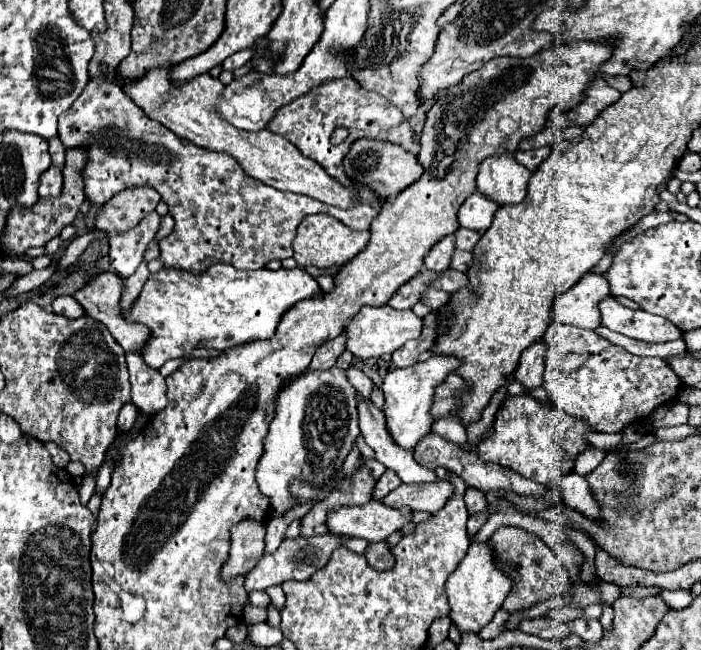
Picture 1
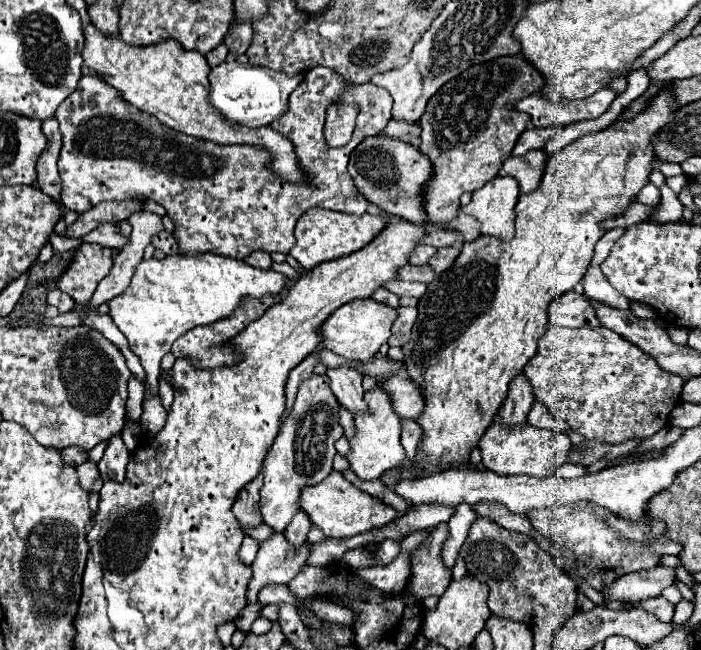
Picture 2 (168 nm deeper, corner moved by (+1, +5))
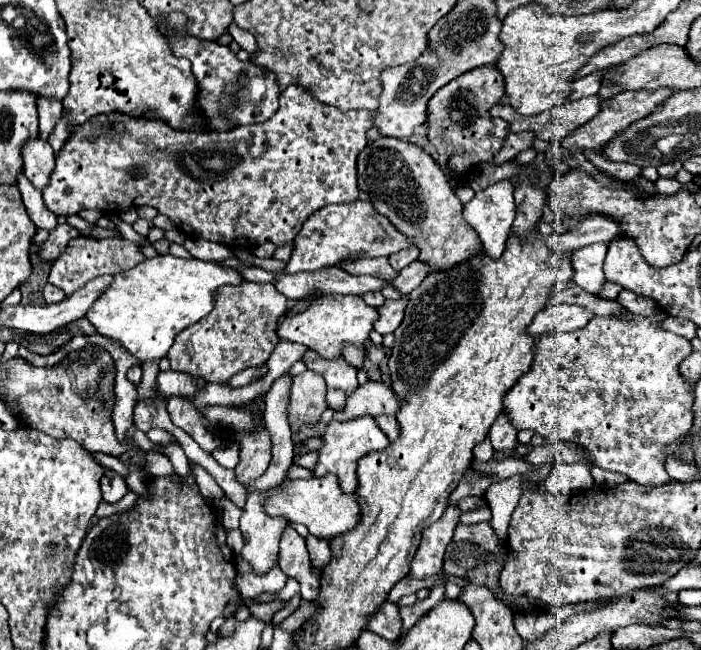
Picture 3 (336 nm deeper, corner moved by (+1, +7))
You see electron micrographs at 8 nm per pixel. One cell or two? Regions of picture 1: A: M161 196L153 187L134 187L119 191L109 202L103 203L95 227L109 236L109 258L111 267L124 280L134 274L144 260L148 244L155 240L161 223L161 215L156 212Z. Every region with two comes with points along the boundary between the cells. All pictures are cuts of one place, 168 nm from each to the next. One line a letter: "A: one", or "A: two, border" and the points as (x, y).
A: two, border (155, 210), (147, 213), (131, 228), (110, 235)

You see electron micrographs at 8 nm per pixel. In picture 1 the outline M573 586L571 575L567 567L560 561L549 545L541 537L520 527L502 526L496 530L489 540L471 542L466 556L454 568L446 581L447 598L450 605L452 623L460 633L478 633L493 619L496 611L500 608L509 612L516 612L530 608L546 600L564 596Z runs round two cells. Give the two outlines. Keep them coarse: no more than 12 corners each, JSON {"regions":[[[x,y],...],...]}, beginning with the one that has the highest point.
{"regions":[[[502,526],[489,540],[515,581],[501,609],[564,596],[567,567],[538,535]],[[490,540],[472,541],[446,581],[449,618],[478,633],[514,578]]]}

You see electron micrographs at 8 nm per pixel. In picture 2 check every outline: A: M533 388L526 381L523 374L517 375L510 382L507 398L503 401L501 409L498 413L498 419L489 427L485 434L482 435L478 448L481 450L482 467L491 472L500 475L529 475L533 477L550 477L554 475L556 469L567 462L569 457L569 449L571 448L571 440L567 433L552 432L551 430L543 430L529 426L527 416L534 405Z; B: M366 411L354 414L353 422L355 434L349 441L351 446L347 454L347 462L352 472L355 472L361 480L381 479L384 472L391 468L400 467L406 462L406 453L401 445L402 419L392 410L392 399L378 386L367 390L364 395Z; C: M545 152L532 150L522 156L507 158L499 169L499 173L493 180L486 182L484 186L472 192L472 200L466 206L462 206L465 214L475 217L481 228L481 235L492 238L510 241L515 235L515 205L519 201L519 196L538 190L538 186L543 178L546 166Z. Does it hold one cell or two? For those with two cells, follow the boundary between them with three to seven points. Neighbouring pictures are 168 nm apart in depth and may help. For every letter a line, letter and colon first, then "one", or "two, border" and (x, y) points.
A: two, border (498, 419), (505, 426), (516, 426), (526, 423)
B: one
C: two, border (498, 175), (512, 177), (518, 184), (518, 192), (520, 194)

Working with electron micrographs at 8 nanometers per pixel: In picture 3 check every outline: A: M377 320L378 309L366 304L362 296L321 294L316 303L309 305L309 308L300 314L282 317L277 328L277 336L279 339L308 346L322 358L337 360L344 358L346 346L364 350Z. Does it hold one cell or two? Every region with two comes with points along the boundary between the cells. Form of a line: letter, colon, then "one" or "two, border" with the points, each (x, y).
A: one

